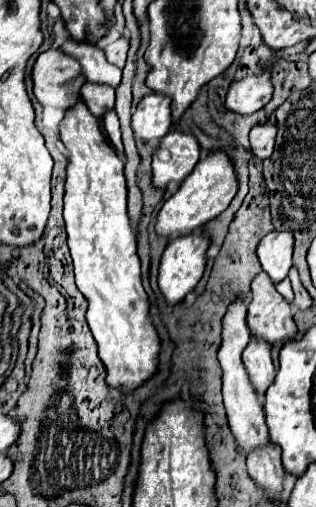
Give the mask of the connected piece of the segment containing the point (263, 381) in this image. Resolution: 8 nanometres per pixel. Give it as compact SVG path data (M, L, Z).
M251 335L249 343L243 351L245 369L259 395L263 395L267 391L267 387L271 385L271 381L275 379L275 367L273 367L269 351L271 351L271 345L255 335Z

